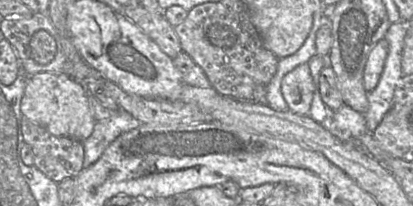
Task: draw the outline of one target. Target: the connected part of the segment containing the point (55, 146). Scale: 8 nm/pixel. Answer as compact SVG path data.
M26 118L20 120L20 135L32 149L34 166L56 183L76 178L84 170L81 141L52 135Z

